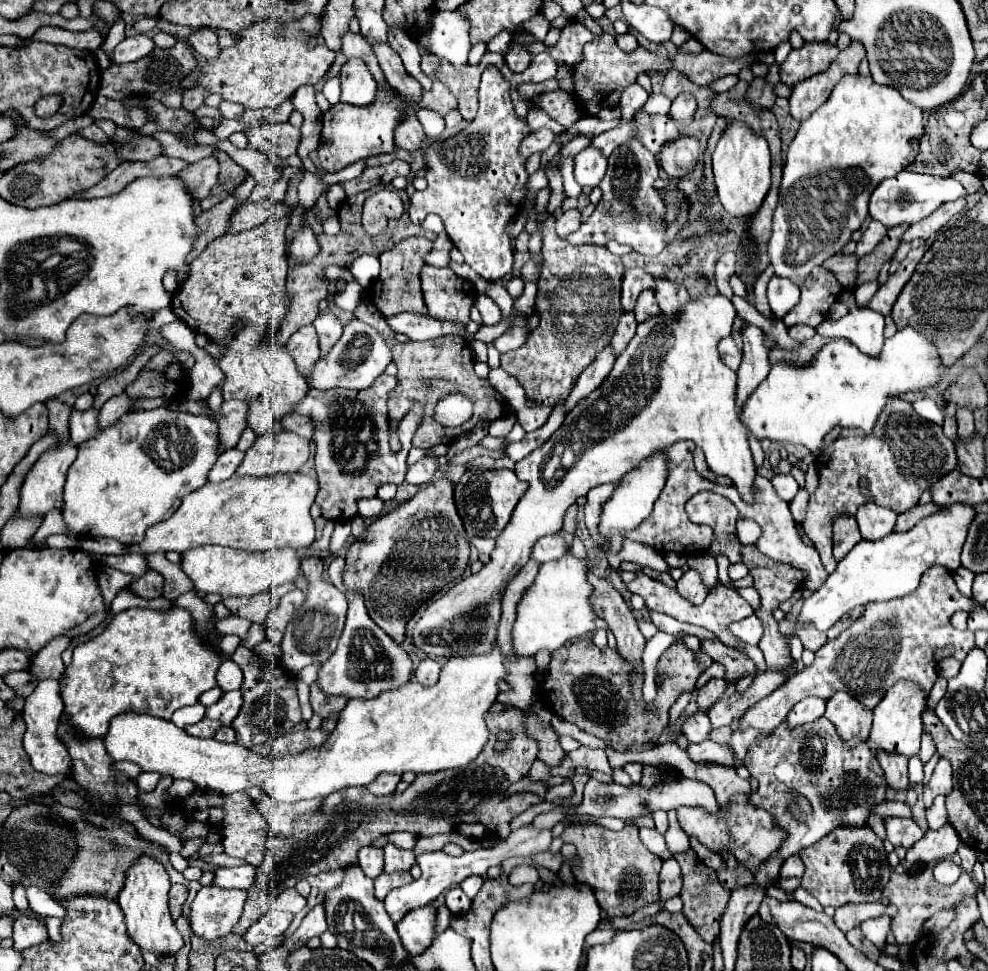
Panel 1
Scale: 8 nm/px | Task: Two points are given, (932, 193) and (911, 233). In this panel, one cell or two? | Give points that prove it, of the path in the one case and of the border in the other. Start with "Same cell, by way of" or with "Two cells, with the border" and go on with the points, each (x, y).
Two cells, with the border (909, 227), (933, 214), (943, 203), (953, 202), (958, 200), (958, 198), (966, 197)

